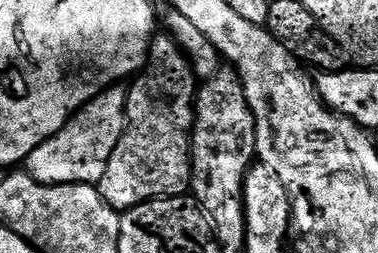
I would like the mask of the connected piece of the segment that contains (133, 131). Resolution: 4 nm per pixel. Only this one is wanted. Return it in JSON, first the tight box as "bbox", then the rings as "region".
{"bbox":[98,34,198,214],"region":[[[167,34],[153,35],[146,67],[128,88],[124,133],[118,146],[114,146],[114,154],[106,162],[106,174],[102,174],[98,185],[100,197],[111,208],[123,214],[145,200],[159,197],[165,190],[180,194],[189,187],[192,179],[190,133],[197,91],[198,77],[174,38]]]}

